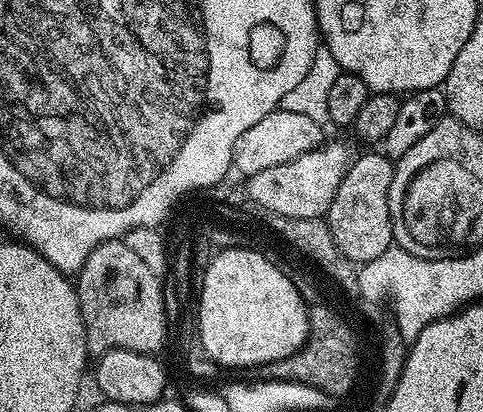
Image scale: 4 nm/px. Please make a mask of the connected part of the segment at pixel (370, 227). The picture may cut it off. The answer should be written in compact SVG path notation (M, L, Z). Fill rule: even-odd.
M382 152L376 154L361 154L352 159L349 171L343 176L339 188L335 192L335 200L329 206L327 221L331 228L331 236L343 252L355 264L364 264L383 256L389 246L394 245L395 229L392 226L393 211L391 209L391 191L394 189L393 167L395 162Z

